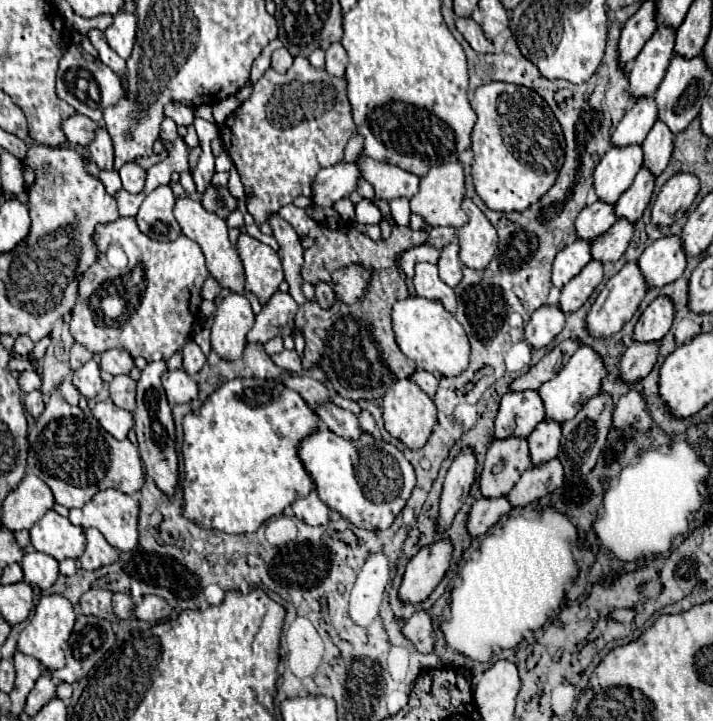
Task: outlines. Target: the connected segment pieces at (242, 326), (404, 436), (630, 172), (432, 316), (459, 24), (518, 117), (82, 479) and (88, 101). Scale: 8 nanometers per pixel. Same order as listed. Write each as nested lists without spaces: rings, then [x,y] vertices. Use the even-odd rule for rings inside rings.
[[[239,293],[227,295],[217,307],[211,329],[211,349],[223,359],[239,359],[245,349],[245,335],[253,327],[255,315],[247,297]]]
[[[399,379],[393,387],[389,387],[383,395],[381,409],[383,409],[385,429],[391,433],[391,437],[403,441],[411,449],[423,447],[427,437],[433,431],[433,425],[437,423],[437,409],[433,405],[433,401],[411,379]]]
[[[641,145],[637,147],[611,147],[593,171],[593,187],[597,199],[603,203],[617,203],[621,191],[633,183],[633,175],[641,169]]]
[[[407,297],[393,305],[391,319],[399,349],[411,361],[415,361],[417,369],[451,377],[459,375],[469,365],[469,341],[465,329],[457,323],[457,319],[449,311],[441,307],[441,303],[427,301],[421,297]]]
[[[459,17],[457,21],[455,21],[455,27],[457,27],[457,31],[467,39],[467,43],[477,51],[477,53],[493,53],[495,51],[495,47],[493,47],[493,43],[489,41],[489,39],[485,39],[485,35],[483,35],[483,31],[477,27],[477,23],[473,23],[473,19],[471,17]]]
[[[511,83],[477,87],[471,107],[477,113],[477,123],[471,133],[471,175],[477,195],[493,211],[525,211],[549,191],[563,163],[563,131],[553,111],[535,91]]]
[[[55,389],[45,405],[41,419],[29,429],[27,469],[53,491],[55,503],[67,509],[83,507],[95,493],[119,489],[133,495],[143,485],[143,465],[129,439],[113,439],[89,411],[69,407]]]
[[[73,43],[67,49],[67,53],[63,55],[63,59],[59,61],[57,95],[63,101],[67,101],[77,113],[81,113],[81,115],[85,115],[85,117],[89,117],[93,121],[101,121],[103,109],[117,103],[117,99],[121,99],[123,87],[121,87],[121,77],[111,67],[107,67],[105,63],[95,59],[81,45]]]

